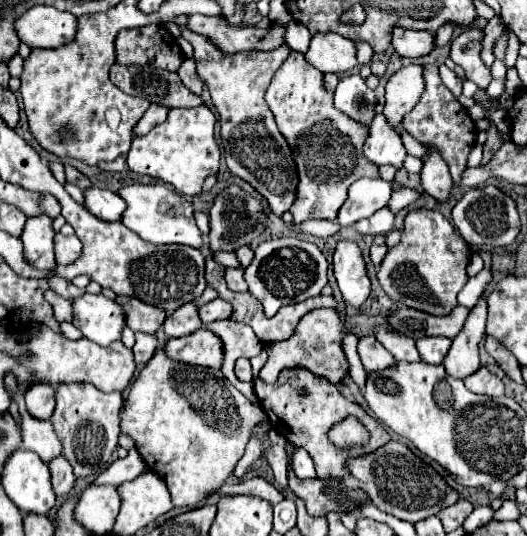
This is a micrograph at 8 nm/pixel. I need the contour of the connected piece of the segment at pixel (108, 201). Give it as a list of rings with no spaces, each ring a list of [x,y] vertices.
[[[95,186],[85,190],[85,206],[95,218],[107,220],[107,222],[121,220],[123,212],[127,208],[127,204],[121,200],[119,194],[111,192],[111,190],[101,190]]]

